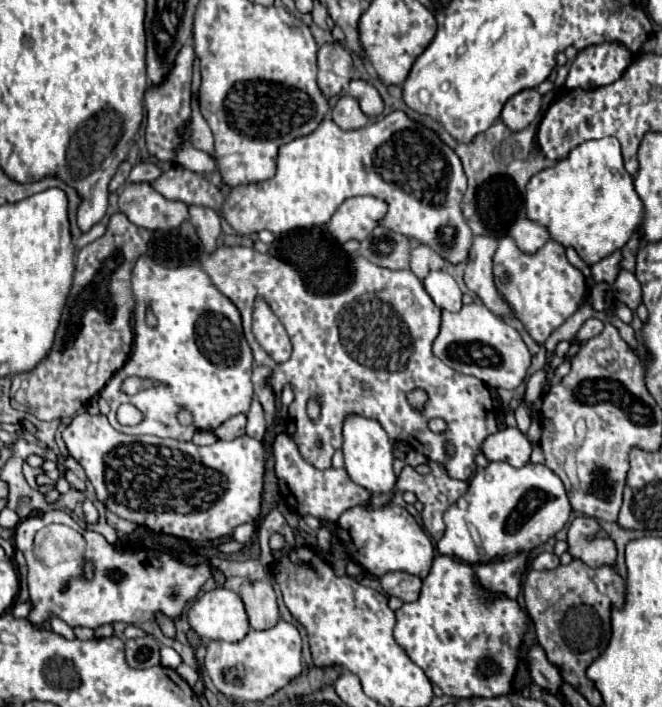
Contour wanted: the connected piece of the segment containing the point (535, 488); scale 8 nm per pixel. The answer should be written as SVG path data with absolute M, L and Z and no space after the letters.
M491 462L487 468L475 472L469 480L467 492L445 512L445 534L437 542L439 554L447 554L469 564L485 564L497 556L517 554L533 550L553 538L569 520L571 504L567 500L567 492L563 482L545 466L545 464L525 464L523 468L513 468L507 462Z

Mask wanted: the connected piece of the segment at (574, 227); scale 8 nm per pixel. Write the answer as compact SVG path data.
M615 138L589 140L553 168L535 174L527 184L525 210L529 220L545 226L555 242L575 248L589 266L621 248L643 220L643 204L623 166L621 146Z

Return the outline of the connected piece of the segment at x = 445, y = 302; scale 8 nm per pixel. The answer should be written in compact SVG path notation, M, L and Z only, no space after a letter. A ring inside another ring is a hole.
M435 270L429 272L429 276L423 280L423 286L427 290L427 294L433 298L433 302L441 308L441 310L449 310L449 312L459 312L461 304L461 290L457 286L457 282L453 280L453 276L447 270Z

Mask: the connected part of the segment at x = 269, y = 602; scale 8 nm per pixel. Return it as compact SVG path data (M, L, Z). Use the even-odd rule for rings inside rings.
M267 580L243 582L241 598L249 616L249 624L253 630L267 630L279 620L277 594Z

